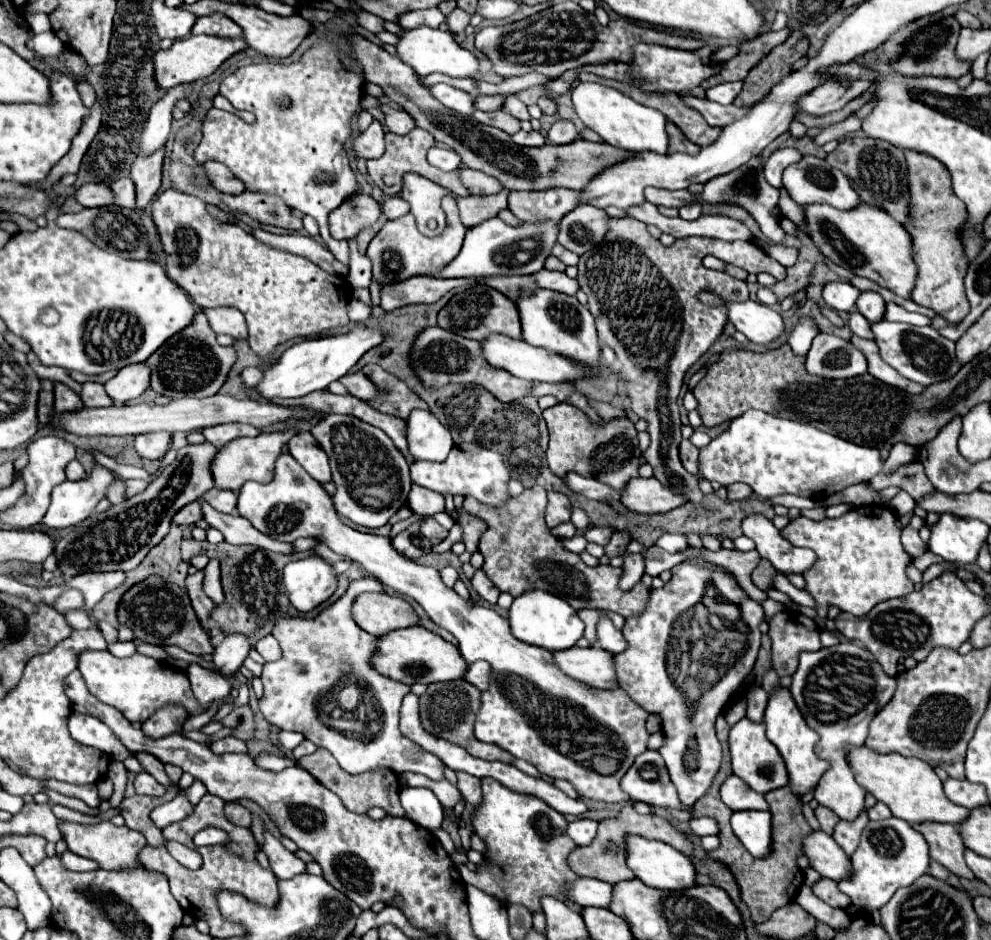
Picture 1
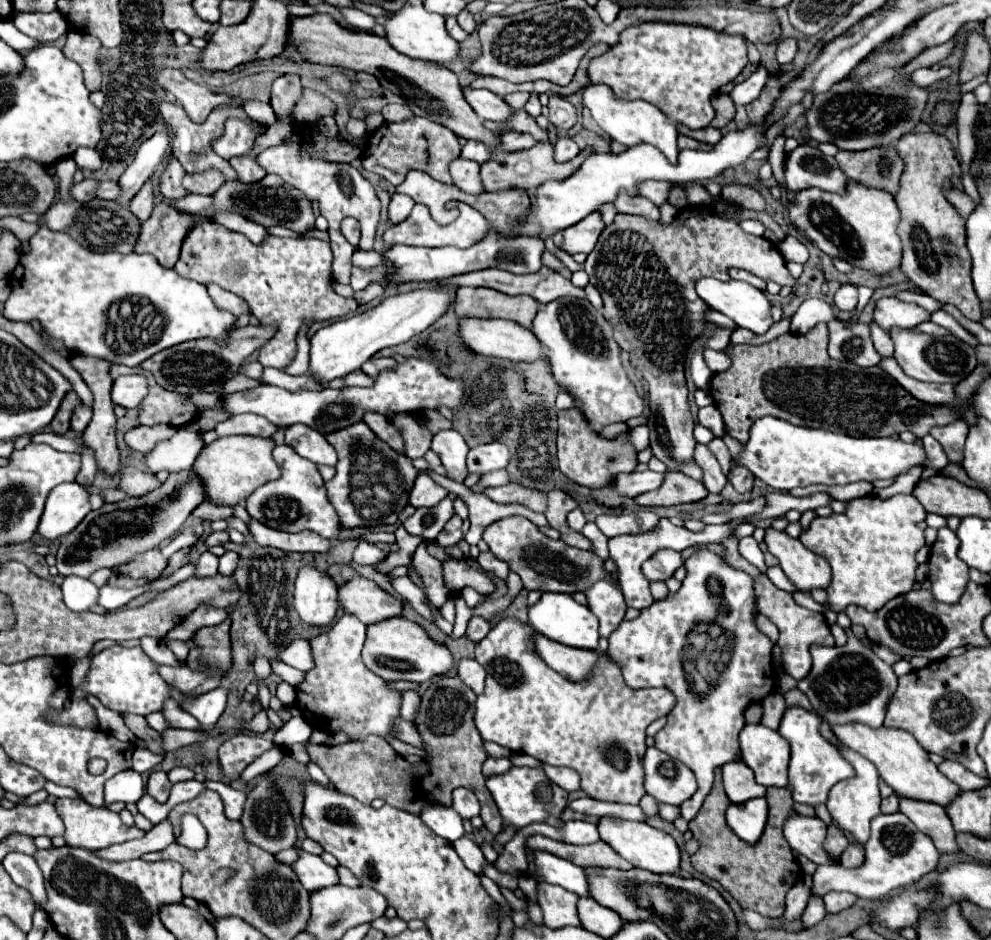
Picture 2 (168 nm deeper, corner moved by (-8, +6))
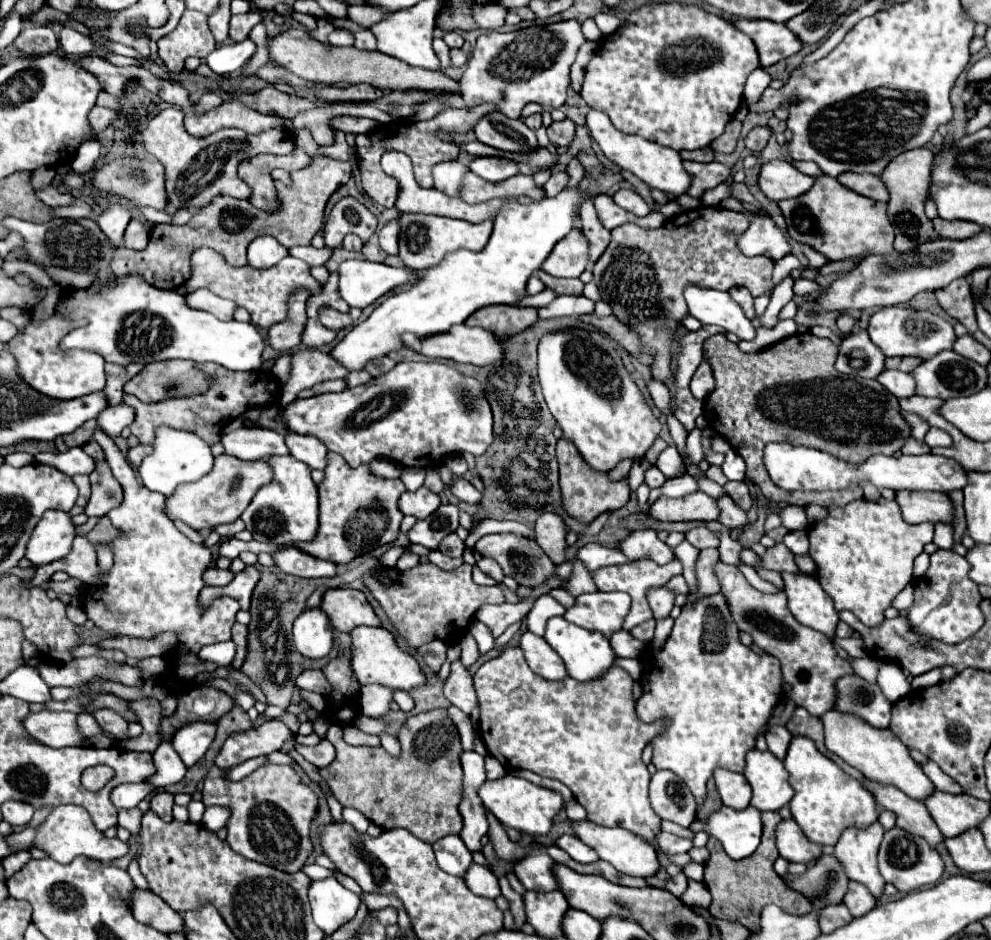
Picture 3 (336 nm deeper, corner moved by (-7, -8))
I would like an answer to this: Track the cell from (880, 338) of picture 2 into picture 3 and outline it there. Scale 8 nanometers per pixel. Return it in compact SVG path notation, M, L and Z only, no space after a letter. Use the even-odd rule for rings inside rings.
M883 371L877 381L887 389L891 391L897 399L909 399L915 395L915 379L913 375L907 375L907 373L901 373L901 371Z

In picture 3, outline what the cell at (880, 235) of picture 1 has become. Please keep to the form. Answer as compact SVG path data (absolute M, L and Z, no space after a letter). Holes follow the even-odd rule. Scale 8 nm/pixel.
M829 175L815 177L815 183L807 193L793 199L783 199L777 205L783 211L791 239L811 245L829 261L893 251L893 225L887 219L887 203L865 199Z

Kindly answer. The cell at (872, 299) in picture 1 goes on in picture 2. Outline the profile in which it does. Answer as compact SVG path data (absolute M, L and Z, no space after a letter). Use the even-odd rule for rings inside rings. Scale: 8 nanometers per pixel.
M886 297L876 301L874 321L886 331L892 327L916 327L928 321L928 311L916 303L904 303L896 297Z

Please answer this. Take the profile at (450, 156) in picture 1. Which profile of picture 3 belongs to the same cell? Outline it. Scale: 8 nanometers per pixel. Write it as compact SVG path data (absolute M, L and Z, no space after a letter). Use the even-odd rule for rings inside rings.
M477 157L471 161L469 169L491 183L499 183L517 175L517 165L501 157Z

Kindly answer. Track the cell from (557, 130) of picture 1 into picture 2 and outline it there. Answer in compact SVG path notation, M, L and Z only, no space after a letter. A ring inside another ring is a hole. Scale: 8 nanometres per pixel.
M560 137L554 147L556 147L556 155L554 155L556 161L570 161L580 151L580 147L574 143L572 137Z

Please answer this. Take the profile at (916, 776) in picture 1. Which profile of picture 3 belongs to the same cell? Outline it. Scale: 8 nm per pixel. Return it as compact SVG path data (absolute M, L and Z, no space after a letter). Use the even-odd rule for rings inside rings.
M835 709L823 713L821 723L825 727L825 747L831 753L839 755L851 767L859 769L867 779L879 781L883 785L895 785L905 795L909 795L917 801L923 801L927 795L931 795L931 791L935 791L933 783L927 779L927 775L921 771L921 767L911 759L909 749L889 729L875 729L861 717L841 713Z

